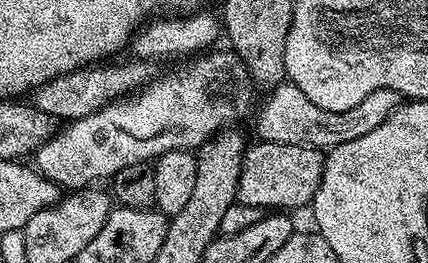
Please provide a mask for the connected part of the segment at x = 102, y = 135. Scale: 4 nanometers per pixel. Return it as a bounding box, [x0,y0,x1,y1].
[34,49,250,192]

